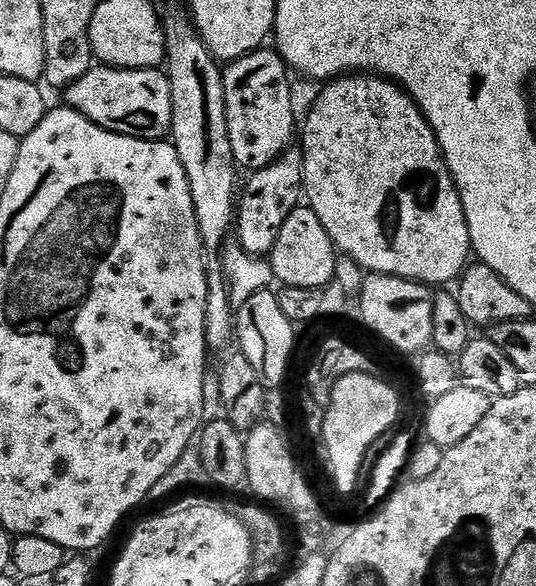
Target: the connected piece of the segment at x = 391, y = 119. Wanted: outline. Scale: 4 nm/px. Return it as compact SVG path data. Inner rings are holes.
M351 73L329 80L326 87L318 95L318 100L310 107L306 115L306 124L300 127L300 150L302 152L302 186L304 199L310 208L320 217L320 225L328 229L328 237L332 237L335 248L341 254L352 257L361 265L363 272L376 275L395 275L398 279L411 279L413 283L435 285L450 285L461 276L472 259L470 246L470 230L464 213L462 198L458 186L450 175L450 166L442 156L442 147L438 144L436 133L431 129L430 122L414 102L407 91L402 90L397 83L383 79L374 73Z

